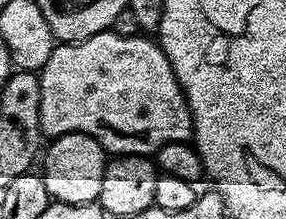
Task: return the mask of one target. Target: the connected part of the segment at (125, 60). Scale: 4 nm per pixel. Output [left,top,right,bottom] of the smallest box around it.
[38,31,193,155]

